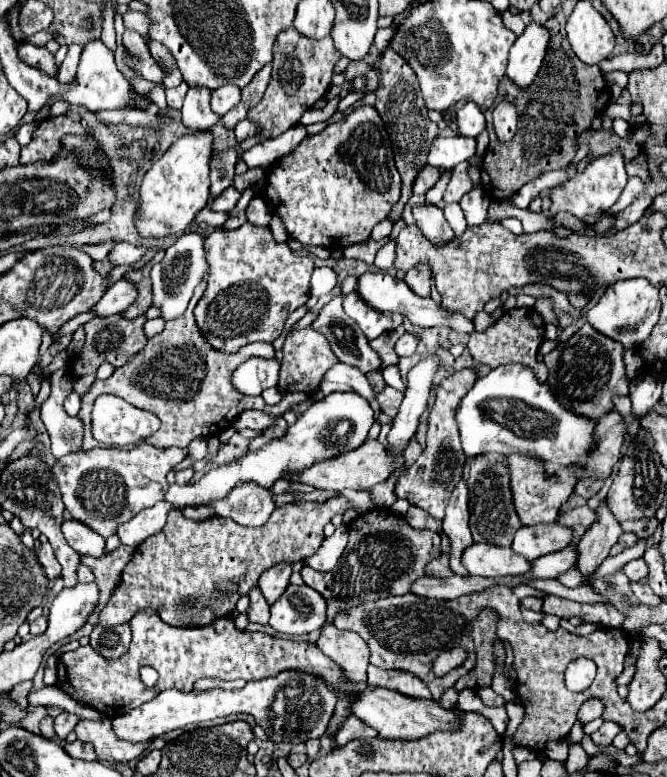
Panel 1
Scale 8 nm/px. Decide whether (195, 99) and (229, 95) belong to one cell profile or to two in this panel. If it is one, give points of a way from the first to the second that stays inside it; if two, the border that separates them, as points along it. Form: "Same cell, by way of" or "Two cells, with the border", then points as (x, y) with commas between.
Two cells, with the border (211, 91), (210, 108), (218, 116), (221, 117)

